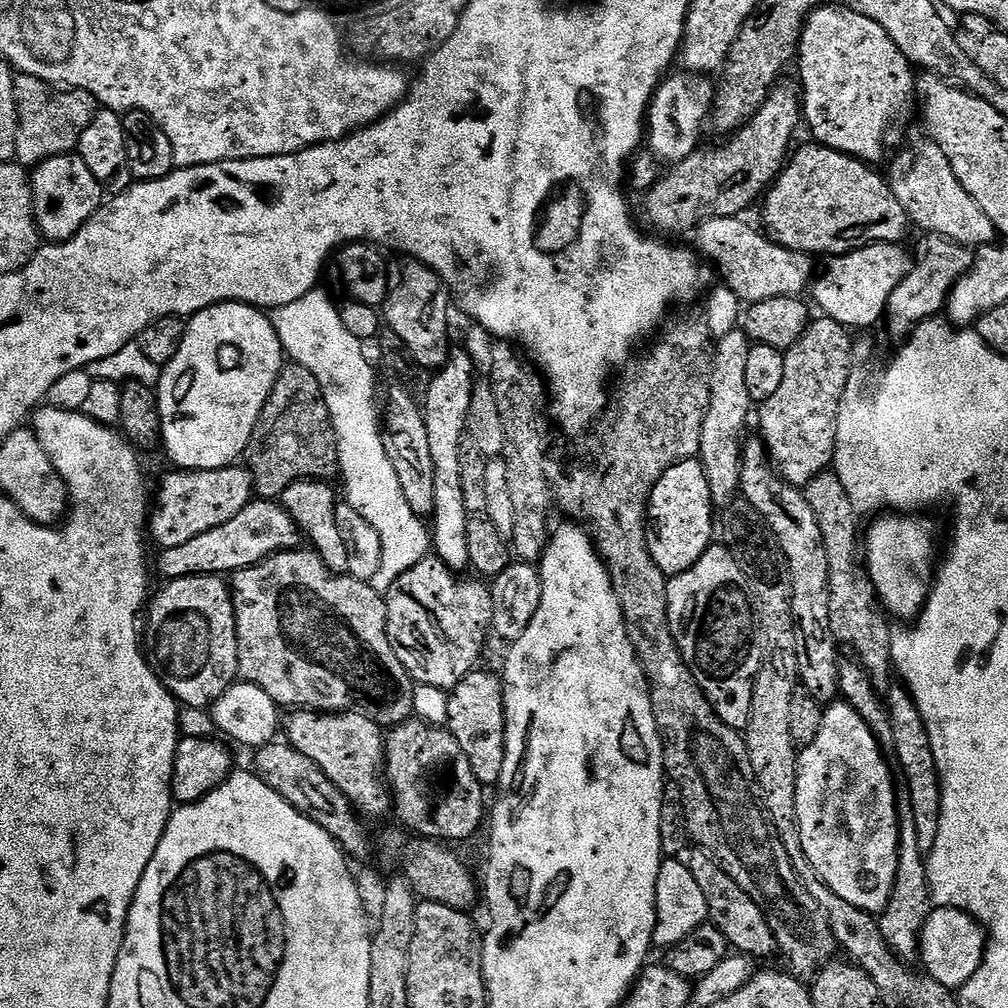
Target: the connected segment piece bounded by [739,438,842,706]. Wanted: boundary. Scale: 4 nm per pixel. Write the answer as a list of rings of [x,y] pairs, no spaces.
[[[745,439],[740,453],[742,454],[742,478],[739,495],[748,500],[750,506],[758,510],[758,514],[762,514],[774,538],[778,538],[778,546],[782,546],[782,554],[786,554],[786,562],[790,566],[790,582],[794,586],[792,613],[798,638],[799,687],[806,689],[821,706],[827,706],[840,696],[838,666],[842,658],[840,654],[836,654],[838,642],[830,630],[830,565],[826,563],[826,546],[822,542],[822,530],[818,530],[818,518],[814,518],[814,510],[810,510],[810,502],[806,502],[803,491],[794,487],[793,484],[788,484],[780,477],[780,473],[768,459],[768,449],[765,448],[763,440]]]

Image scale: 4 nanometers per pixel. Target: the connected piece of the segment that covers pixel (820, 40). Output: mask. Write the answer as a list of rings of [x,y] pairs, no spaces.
[[[825,6],[811,12],[800,36],[798,60],[799,56],[802,120],[812,131],[811,139],[873,166],[879,165],[888,144],[888,135],[912,116],[912,99],[915,101],[918,96],[918,76],[912,63],[878,22],[845,6]]]

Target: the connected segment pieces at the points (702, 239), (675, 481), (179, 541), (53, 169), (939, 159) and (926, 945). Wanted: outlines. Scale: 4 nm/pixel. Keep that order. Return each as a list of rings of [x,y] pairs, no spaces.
[[[727,216],[701,221],[694,235],[699,253],[717,264],[723,285],[745,305],[769,301],[770,298],[801,297],[813,281],[814,262],[809,255],[790,251],[772,242],[763,231],[756,230],[744,218]]]
[[[699,459],[680,460],[658,478],[658,486],[648,499],[648,549],[665,577],[690,570],[702,558],[714,540],[712,528],[714,532],[714,505],[706,470]]]
[[[229,466],[218,470],[171,470],[160,480],[160,489],[155,489],[154,503],[148,517],[147,535],[157,544],[157,549],[183,546],[190,538],[230,522],[254,499],[252,474],[244,466]]]
[[[78,154],[51,156],[31,169],[32,201],[41,237],[53,243],[69,240],[104,202],[103,185]]]
[[[920,142],[902,151],[892,162],[888,181],[898,202],[906,210],[909,221],[924,234],[941,236],[965,246],[992,246],[997,243],[998,233],[994,222],[986,218],[986,210],[974,202],[970,194],[958,182],[950,158],[931,142]]]
[[[935,907],[923,924],[918,953],[923,971],[936,982],[958,990],[974,976],[984,960],[987,937],[983,928],[968,912],[954,907]]]

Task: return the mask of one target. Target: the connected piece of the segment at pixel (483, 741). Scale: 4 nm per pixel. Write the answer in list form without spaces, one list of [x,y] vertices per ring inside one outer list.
[[[477,670],[466,674],[458,686],[454,686],[448,692],[448,733],[462,746],[462,754],[470,762],[474,769],[474,778],[485,786],[499,785],[502,778],[502,766],[506,762],[506,710],[504,709],[504,682],[499,675],[492,672]]]

